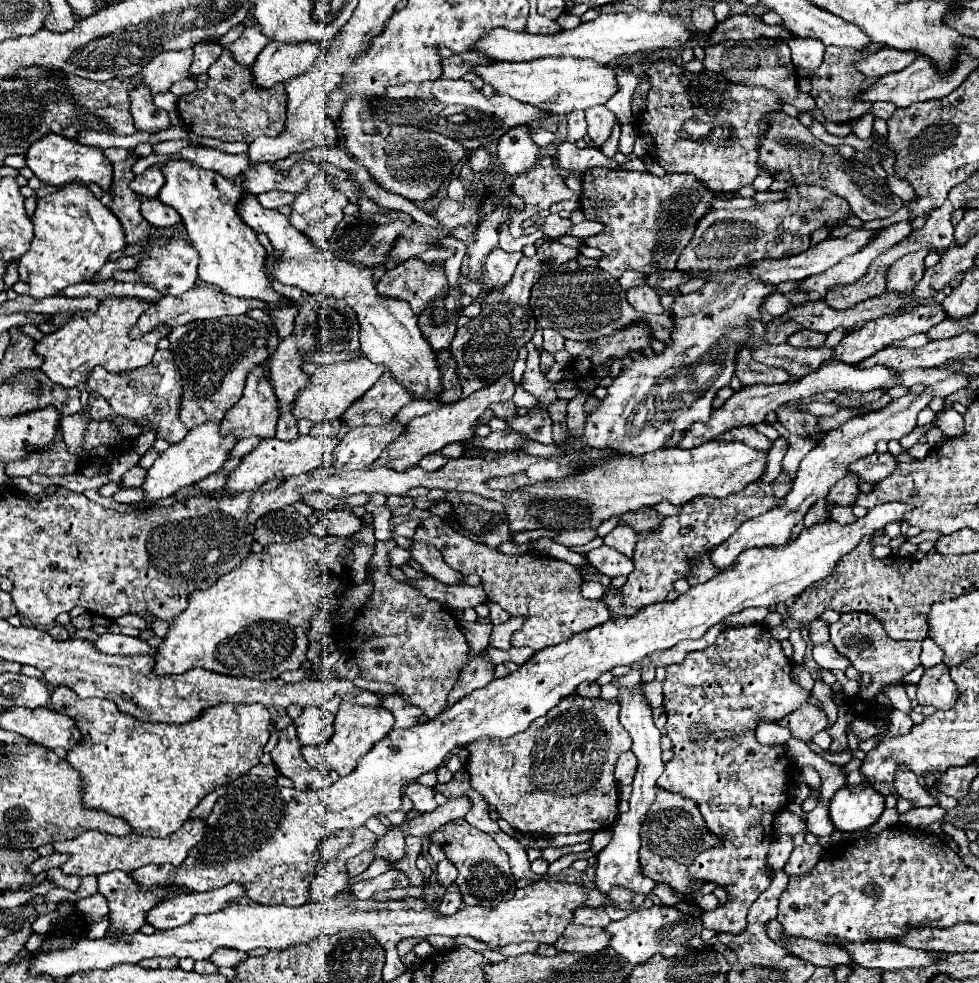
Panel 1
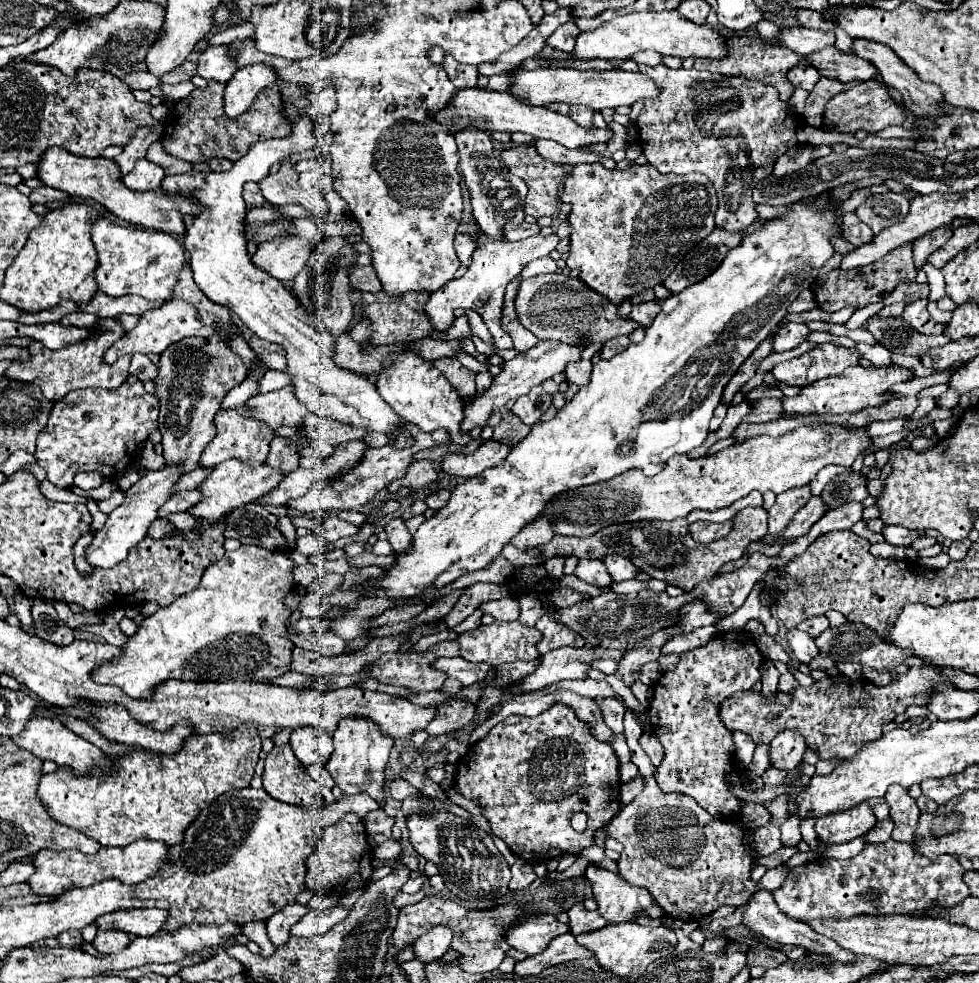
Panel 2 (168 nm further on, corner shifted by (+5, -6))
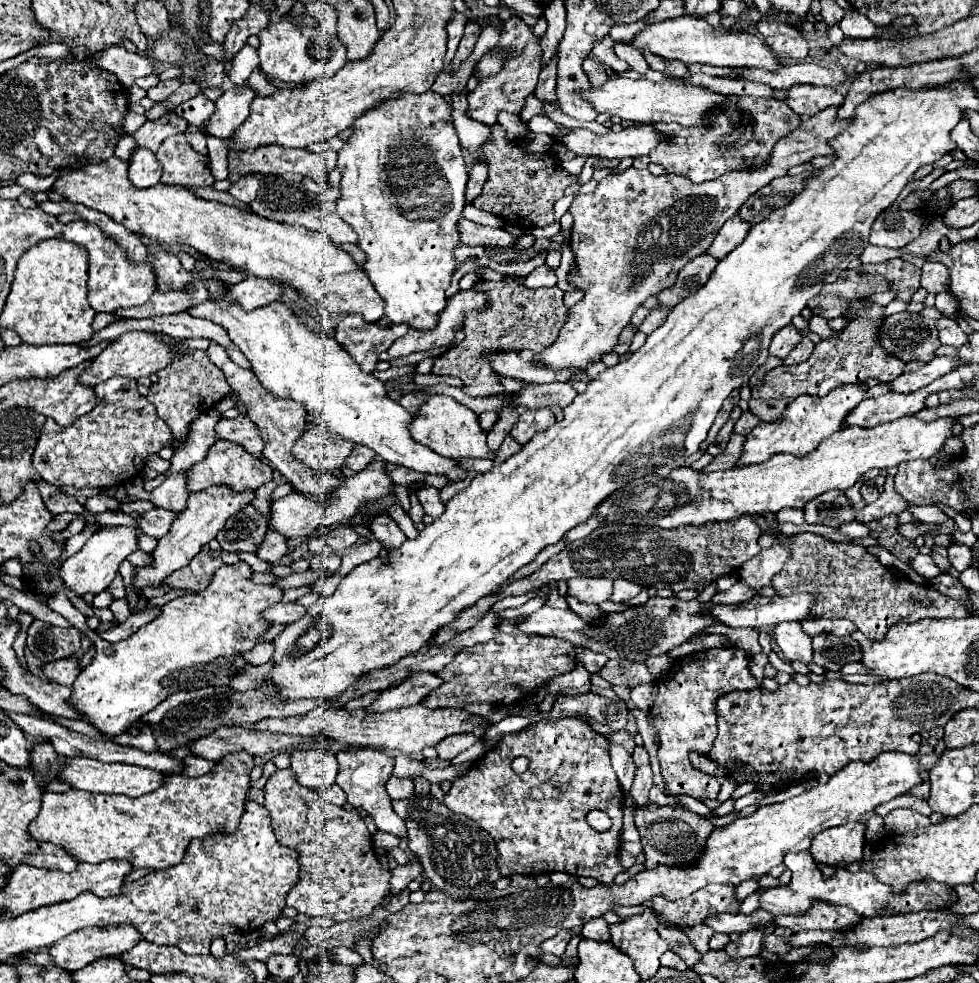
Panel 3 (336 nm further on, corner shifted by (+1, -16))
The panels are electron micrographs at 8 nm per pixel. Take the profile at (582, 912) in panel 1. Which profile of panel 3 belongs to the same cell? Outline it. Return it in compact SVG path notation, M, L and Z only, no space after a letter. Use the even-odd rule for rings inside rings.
M592 918L582 926L582 936L590 940L610 940L608 922L604 922L602 918Z

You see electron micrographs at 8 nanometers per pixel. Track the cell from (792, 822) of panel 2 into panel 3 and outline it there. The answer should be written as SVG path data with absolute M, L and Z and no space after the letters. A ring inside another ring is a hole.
M788 852L786 854L786 866L792 872L792 880L784 888L774 888L766 890L760 898L760 908L766 908L770 914L806 914L814 902L828 902L832 906L848 906L858 914L864 914L868 918L872 916L896 916L896 914L910 914L910 912L920 912L920 910L942 910L950 908L952 904L958 902L958 896L952 886L934 882L934 880L920 880L912 882L906 886L902 894L894 894L892 886L882 884L876 880L872 872L858 870L836 870L834 876L824 876L818 866L812 860L812 854L806 852Z

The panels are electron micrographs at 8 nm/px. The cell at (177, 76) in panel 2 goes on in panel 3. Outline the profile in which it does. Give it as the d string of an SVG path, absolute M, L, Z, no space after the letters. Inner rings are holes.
M170 78L170 80L162 80L158 82L158 86L148 90L148 98L152 98L154 102L164 102L170 94L174 94L180 88L182 80L180 78Z

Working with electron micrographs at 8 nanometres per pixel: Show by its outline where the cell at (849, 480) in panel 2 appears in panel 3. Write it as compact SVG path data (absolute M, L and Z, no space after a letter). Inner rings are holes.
M830 490L810 500L804 512L808 524L828 524L832 528L840 528L854 520L854 504L842 490Z

